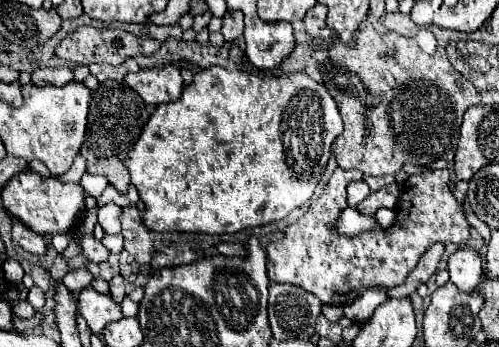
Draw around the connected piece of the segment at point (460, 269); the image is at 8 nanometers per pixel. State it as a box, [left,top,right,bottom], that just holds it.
[449,247,483,293]

